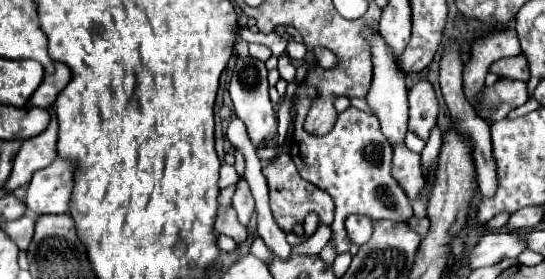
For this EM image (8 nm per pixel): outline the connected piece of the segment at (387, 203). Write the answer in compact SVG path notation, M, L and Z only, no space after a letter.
M299 82L291 102L295 104L295 132L291 138L291 156L297 164L299 174L333 196L335 204L334 221L331 230L331 242L337 254L345 254L351 248L347 237L345 220L351 214L367 214L373 220L395 220L403 222L413 214L411 202L399 190L399 184L391 178L391 156L393 148L387 144L385 136L379 130L379 120L357 108L347 108L337 116L333 130L325 136L313 136L303 130L303 120L311 108L313 98L317 96L315 86Z

